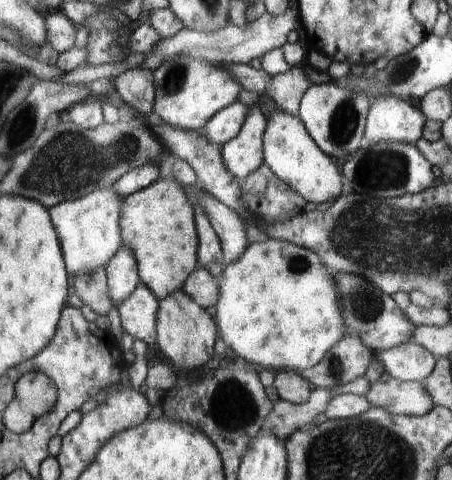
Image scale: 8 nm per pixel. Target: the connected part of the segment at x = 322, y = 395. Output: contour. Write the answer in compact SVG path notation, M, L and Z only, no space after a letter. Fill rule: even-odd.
M316 388L311 398L300 405L279 399L268 420L269 431L285 442L295 431L309 427L318 414L324 413L334 396L328 390Z

